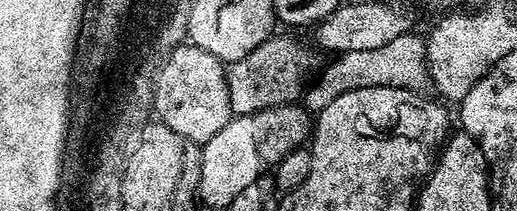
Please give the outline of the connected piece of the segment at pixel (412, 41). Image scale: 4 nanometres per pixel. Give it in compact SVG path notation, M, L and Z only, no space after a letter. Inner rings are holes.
M409 32L398 36L398 40L390 40L390 44L382 44L382 48L370 48L366 52L346 52L335 55L332 63L320 74L320 79L302 94L302 105L309 112L319 112L330 104L330 100L338 100L342 92L350 92L358 88L371 86L393 86L403 90L423 91L429 85L428 60L426 58L425 39Z

